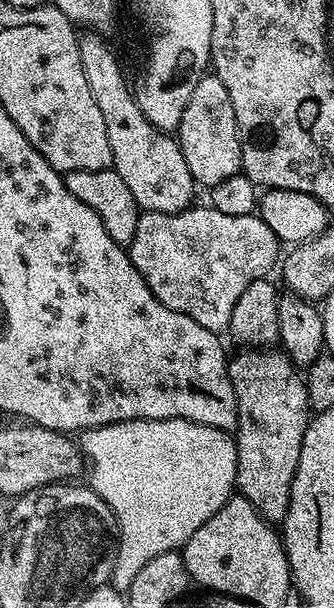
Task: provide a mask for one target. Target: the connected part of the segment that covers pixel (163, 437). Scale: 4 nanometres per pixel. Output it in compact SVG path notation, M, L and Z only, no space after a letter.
M141 418L138 420L126 420L118 424L96 426L92 430L83 431L79 435L78 445L86 459L87 469L89 471L92 469L91 493L98 495L112 509L116 517L118 541L116 544L116 559L114 560L110 585L115 590L121 592L126 592L130 588L130 584L134 584L134 576L138 576L138 571L146 565L146 560L154 560L154 556L162 556L162 552L180 550L184 543L190 540L190 536L194 536L194 532L198 532L198 528L202 528L202 524L206 524L206 520L210 520L210 516L214 516L225 506L229 498L233 497L234 491L236 490L235 441L225 431L203 426L197 422L187 422L181 418L150 420L149 422Z

